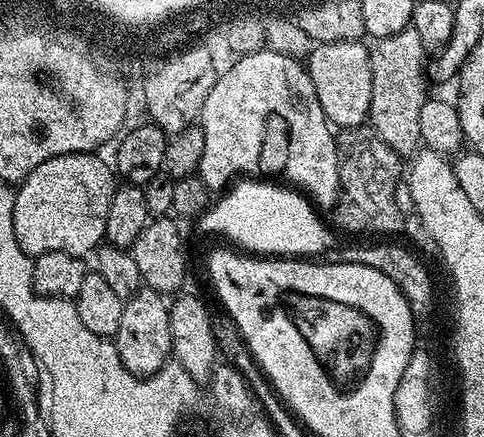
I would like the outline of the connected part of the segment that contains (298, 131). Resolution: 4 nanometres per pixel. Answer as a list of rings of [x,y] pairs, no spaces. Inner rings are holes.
[[[262,50],[234,59],[233,65],[213,83],[211,94],[199,117],[203,132],[203,156],[199,175],[208,189],[225,190],[238,178],[269,178],[272,172],[285,172],[293,188],[300,190],[318,209],[332,209],[341,195],[339,140],[329,119],[319,106],[309,69],[296,55]]]

